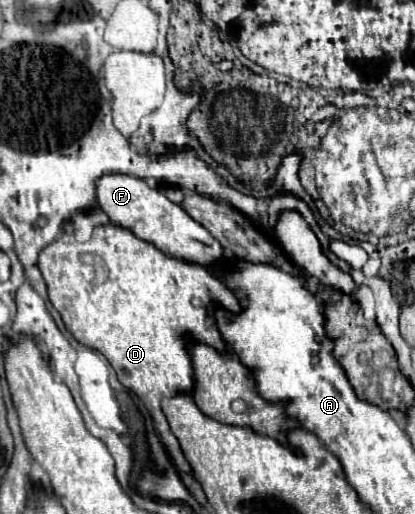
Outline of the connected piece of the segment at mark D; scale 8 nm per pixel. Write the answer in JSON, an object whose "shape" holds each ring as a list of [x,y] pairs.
{"shape":[[[113,224],[95,228],[89,242],[77,242],[69,232],[61,234],[39,254],[39,270],[47,282],[49,300],[61,314],[67,330],[75,336],[77,342],[95,348],[111,362],[119,382],[135,392],[147,406],[175,466],[181,472],[191,472],[191,466],[185,460],[177,438],[171,434],[165,414],[161,412],[161,400],[171,398],[173,394],[187,394],[195,386],[191,356],[187,352],[187,338],[195,344],[213,346],[221,354],[227,350],[215,326],[215,310],[217,306],[221,306],[233,314],[239,314],[241,304],[235,294],[211,270],[171,258],[157,250],[151,242],[137,238],[131,230]]]}

